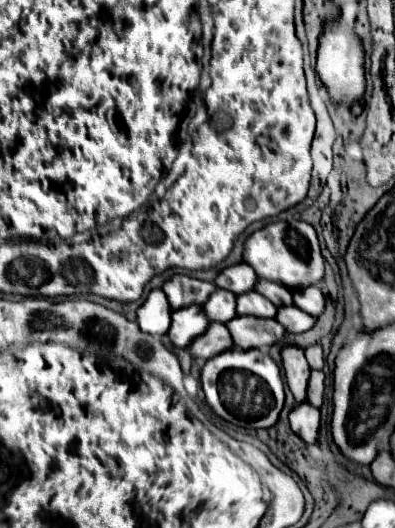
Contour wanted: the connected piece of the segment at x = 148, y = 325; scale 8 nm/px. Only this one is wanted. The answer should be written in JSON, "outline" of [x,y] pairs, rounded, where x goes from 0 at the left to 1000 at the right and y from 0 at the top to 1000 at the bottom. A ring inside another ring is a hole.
{"outline":[[[387,547],[367,574],[347,585],[347,616],[382,634],[418,634],[433,616],[433,581],[408,547]]]}

